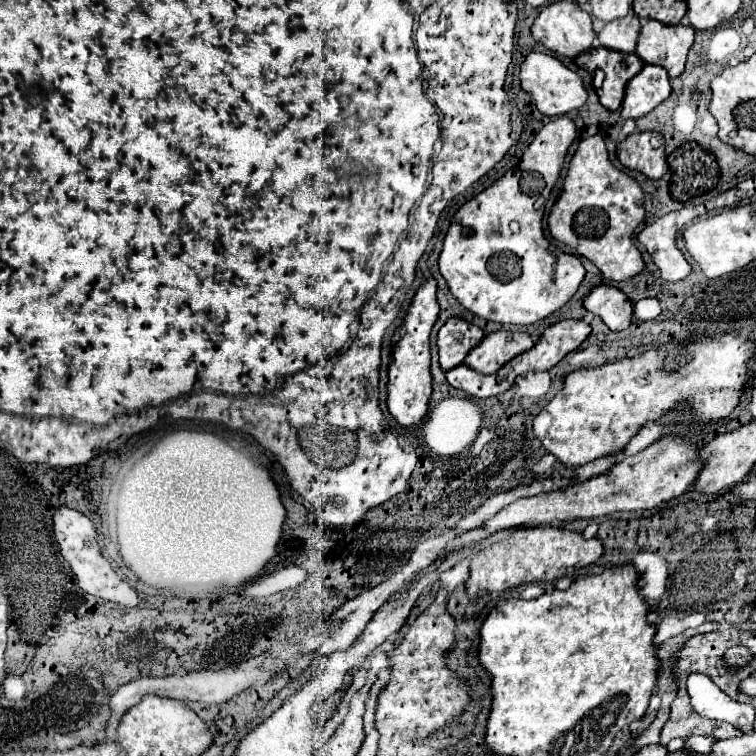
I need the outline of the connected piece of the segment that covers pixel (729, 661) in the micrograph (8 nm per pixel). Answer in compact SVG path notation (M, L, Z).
M734 646L726 651L726 665L732 665L732 667L744 667L752 658L748 648L744 646Z

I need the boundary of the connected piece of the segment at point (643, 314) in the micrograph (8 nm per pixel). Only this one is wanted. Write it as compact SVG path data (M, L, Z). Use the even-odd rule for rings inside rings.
M644 298L633 306L633 315L638 320L655 319L661 313L661 307L658 299Z

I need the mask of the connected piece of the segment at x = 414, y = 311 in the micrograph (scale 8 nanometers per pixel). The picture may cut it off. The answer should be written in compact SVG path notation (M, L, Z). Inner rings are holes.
M430 277L418 287L418 291L404 315L404 323L400 327L400 341L394 345L392 361L388 367L388 409L390 409L392 417L404 427L424 421L424 417L428 413L428 397L432 393L430 331L432 331L436 319L438 319L436 279Z

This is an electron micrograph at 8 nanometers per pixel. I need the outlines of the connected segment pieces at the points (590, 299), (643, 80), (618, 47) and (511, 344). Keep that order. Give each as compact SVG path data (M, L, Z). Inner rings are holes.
M610 285L594 287L582 301L586 311L598 315L612 331L626 329L632 323L632 303L628 297Z
M646 63L626 87L626 97L622 101L622 117L644 117L666 97L670 97L670 79L666 69L660 65Z
M630 11L626 17L606 23L604 29L598 33L598 41L602 47L622 53L634 53L640 27L642 27L640 19L636 17L634 11Z
M494 331L482 339L480 345L476 345L468 357L464 359L464 365L472 367L478 373L490 375L496 373L502 365L506 365L516 355L528 351L534 345L532 337L528 333L520 331Z

